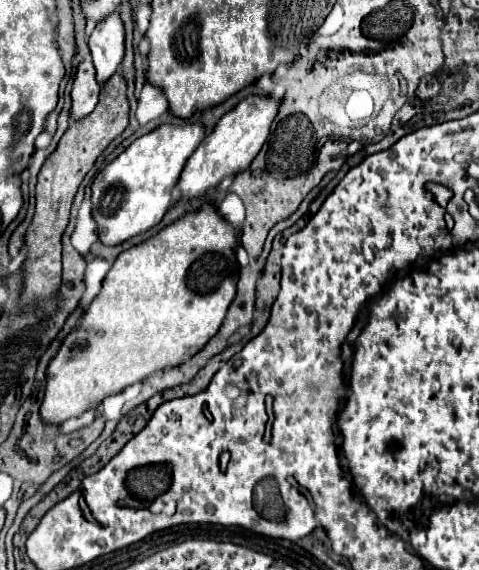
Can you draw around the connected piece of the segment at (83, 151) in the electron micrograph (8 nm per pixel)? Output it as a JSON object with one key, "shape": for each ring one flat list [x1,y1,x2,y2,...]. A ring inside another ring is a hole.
{"shape":[[116,72,100,90,100,100,96,110,82,118,80,122,72,122,70,128,60,138,56,150,46,158,36,184,36,212,32,224,26,230,24,246,26,258,22,264,24,284,20,294,20,306,36,306,40,300,54,296,62,282,62,234,68,226,70,206,76,196,80,182,84,180,86,172,94,166,96,158,106,150,106,146,120,136,128,126,128,100,126,100,126,82]]}

